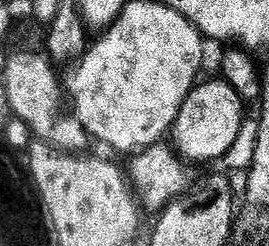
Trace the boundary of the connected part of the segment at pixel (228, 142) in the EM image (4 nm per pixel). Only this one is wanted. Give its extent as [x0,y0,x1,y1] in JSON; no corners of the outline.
[172,79,244,163]

